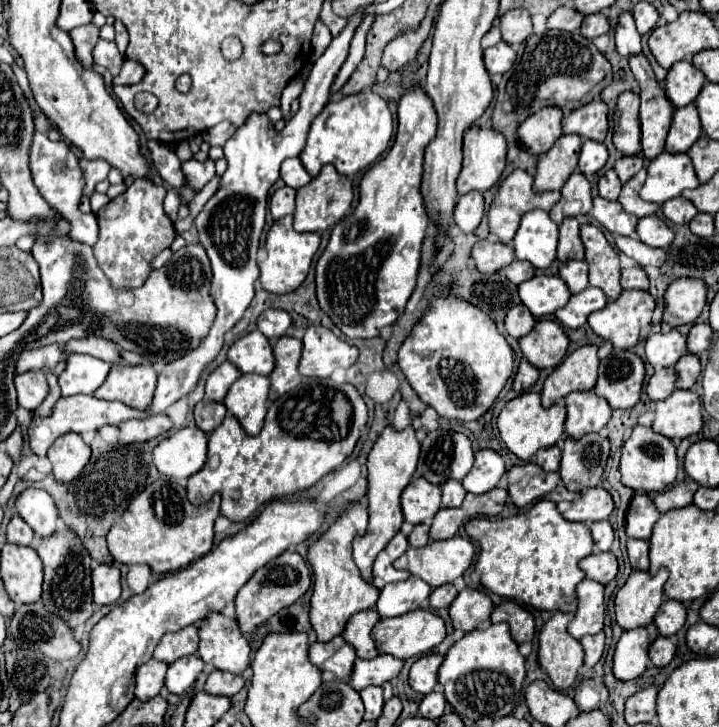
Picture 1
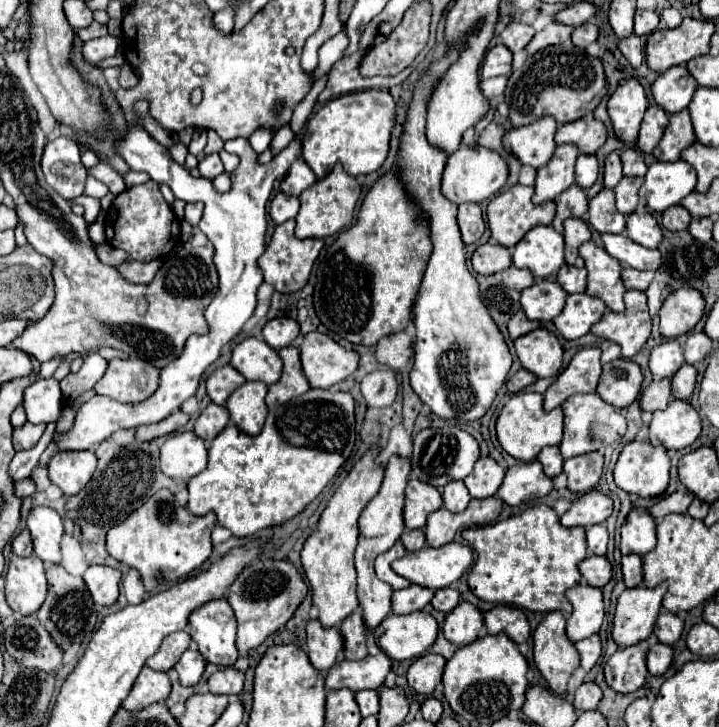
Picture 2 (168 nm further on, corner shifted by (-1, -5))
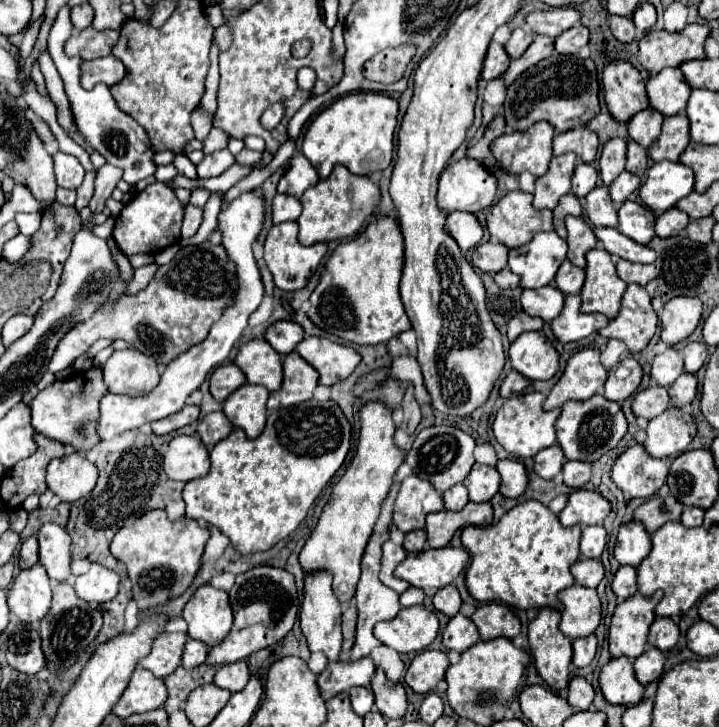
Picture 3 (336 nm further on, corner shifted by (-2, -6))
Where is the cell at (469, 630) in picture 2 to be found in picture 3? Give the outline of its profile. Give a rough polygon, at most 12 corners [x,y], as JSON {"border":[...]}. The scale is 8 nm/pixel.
{"border":[[463,614],[443,630],[447,650],[461,654],[477,642],[479,632]]}

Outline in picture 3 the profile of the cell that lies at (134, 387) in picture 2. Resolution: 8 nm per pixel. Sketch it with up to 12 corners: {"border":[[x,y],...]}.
{"border":[[113,352],[103,376],[113,394],[143,394],[159,384],[153,356]]}

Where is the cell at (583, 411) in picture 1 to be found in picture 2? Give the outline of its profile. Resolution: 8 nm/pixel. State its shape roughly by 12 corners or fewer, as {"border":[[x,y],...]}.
{"border":[[598,393],[572,395],[564,409],[564,459],[602,451],[626,419]]}

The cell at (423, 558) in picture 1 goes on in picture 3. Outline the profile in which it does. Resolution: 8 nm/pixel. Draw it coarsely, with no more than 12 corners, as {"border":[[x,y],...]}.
{"border":[[463,548],[409,554],[395,576],[415,588],[443,588],[465,570]]}

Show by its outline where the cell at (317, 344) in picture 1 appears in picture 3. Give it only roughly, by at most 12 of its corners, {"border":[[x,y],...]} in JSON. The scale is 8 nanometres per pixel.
{"border":[[307,336],[297,354],[323,386],[345,380],[361,362],[351,346]]}

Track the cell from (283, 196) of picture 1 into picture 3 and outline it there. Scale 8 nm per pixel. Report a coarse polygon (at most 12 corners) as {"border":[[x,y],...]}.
{"border":[[287,194],[273,198],[273,224],[297,220],[301,202]]}

